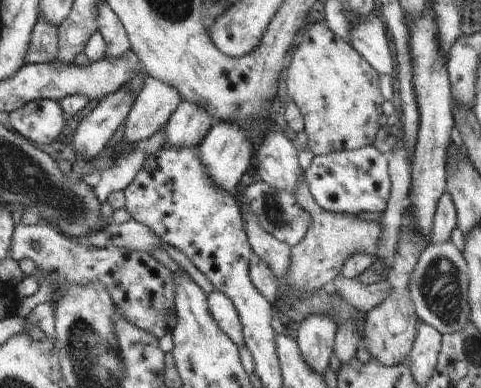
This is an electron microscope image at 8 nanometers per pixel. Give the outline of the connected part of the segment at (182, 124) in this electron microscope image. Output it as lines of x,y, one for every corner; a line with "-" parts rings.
183,100
164,125
162,147
197,147
211,127
210,115
200,105

